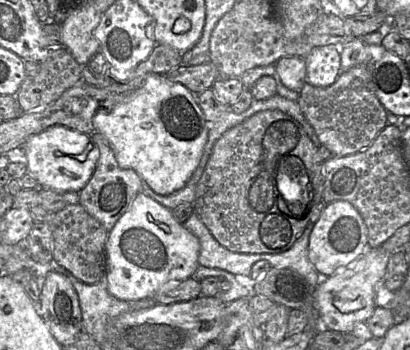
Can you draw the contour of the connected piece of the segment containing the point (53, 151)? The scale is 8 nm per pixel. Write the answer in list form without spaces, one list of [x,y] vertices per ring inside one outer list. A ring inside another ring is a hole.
[[[52,126],[31,136],[24,144],[23,161],[40,187],[58,193],[79,193],[92,177],[99,156],[99,148],[92,141],[91,134],[85,134],[64,126]]]

